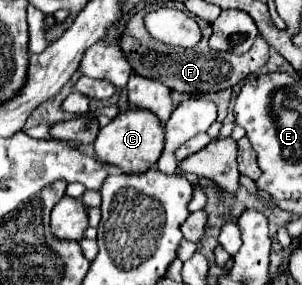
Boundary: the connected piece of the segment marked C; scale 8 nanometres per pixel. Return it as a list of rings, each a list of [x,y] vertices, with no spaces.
[[[127,109],[111,119],[109,125],[99,129],[93,145],[101,163],[105,161],[109,165],[115,165],[123,173],[143,173],[159,159],[165,145],[165,131],[161,121],[155,119],[153,113],[147,113],[147,109]]]

